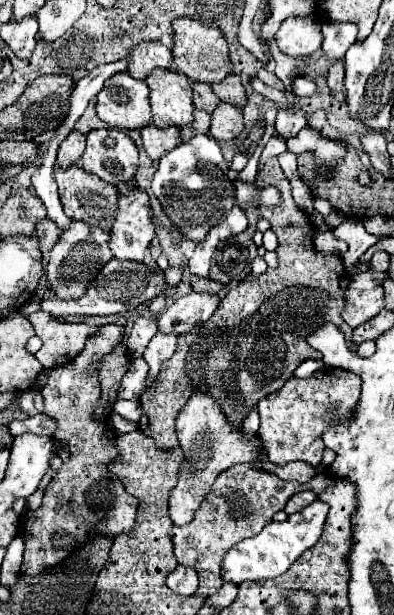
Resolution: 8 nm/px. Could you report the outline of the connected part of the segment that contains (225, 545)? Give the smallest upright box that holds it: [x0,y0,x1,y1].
[169,464,329,598]

